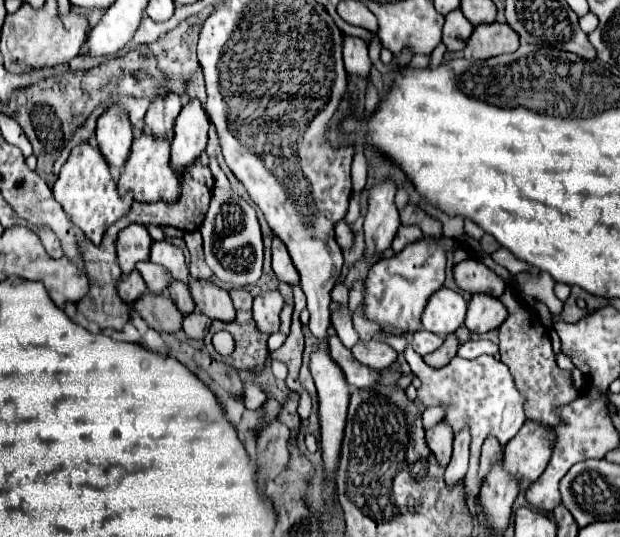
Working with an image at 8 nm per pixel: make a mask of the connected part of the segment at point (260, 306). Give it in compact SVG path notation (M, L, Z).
M277 291L255 297L253 301L253 319L259 333L273 335L279 331L279 313L283 309L283 297Z

